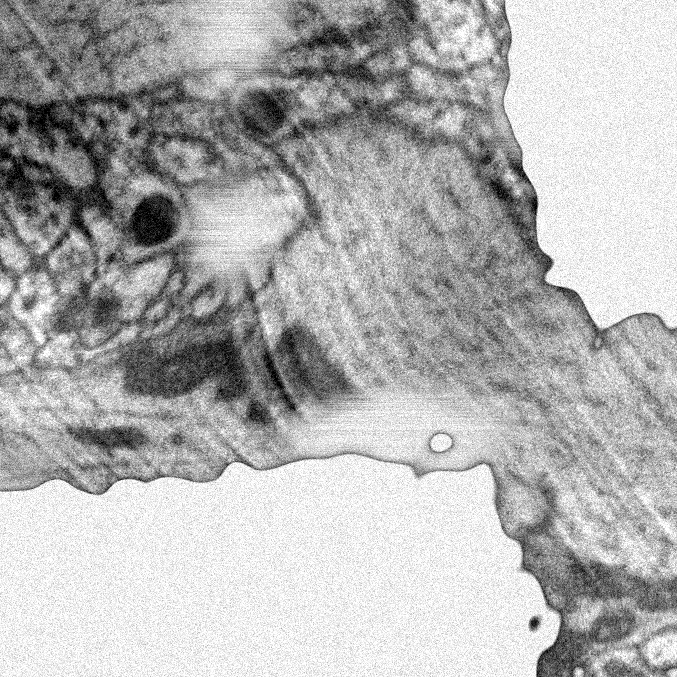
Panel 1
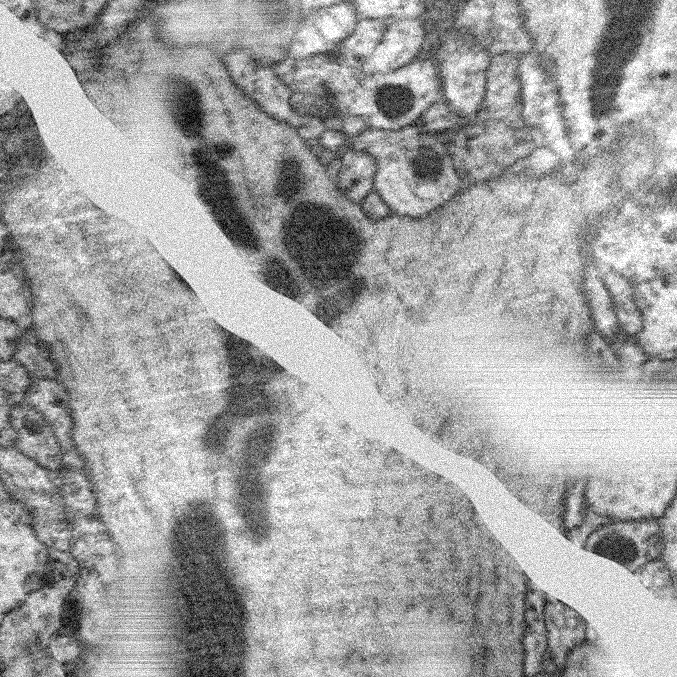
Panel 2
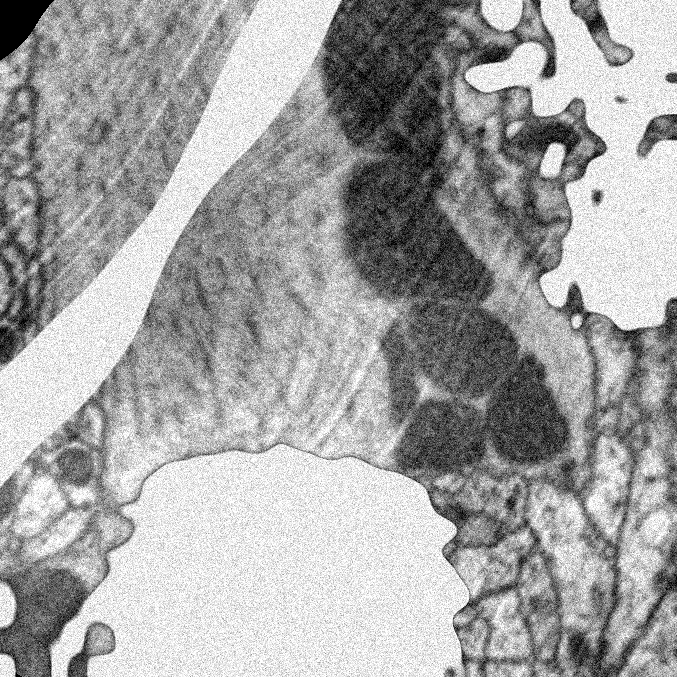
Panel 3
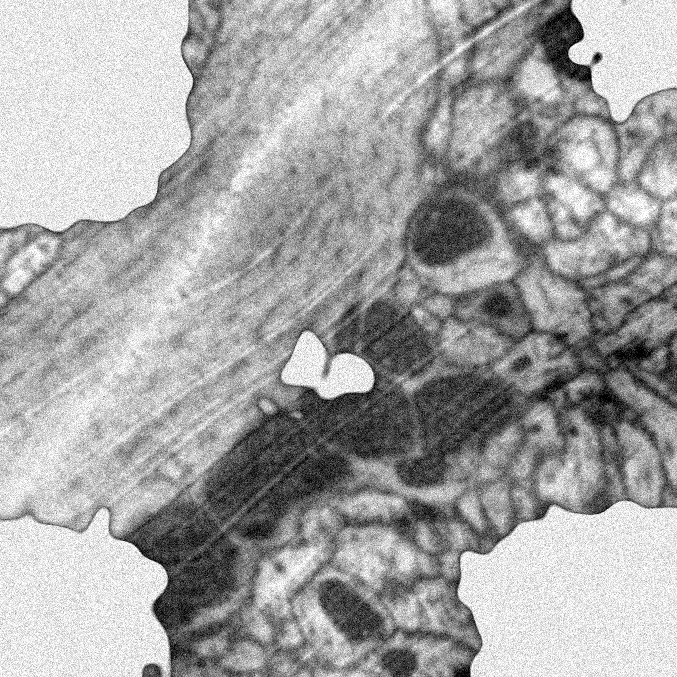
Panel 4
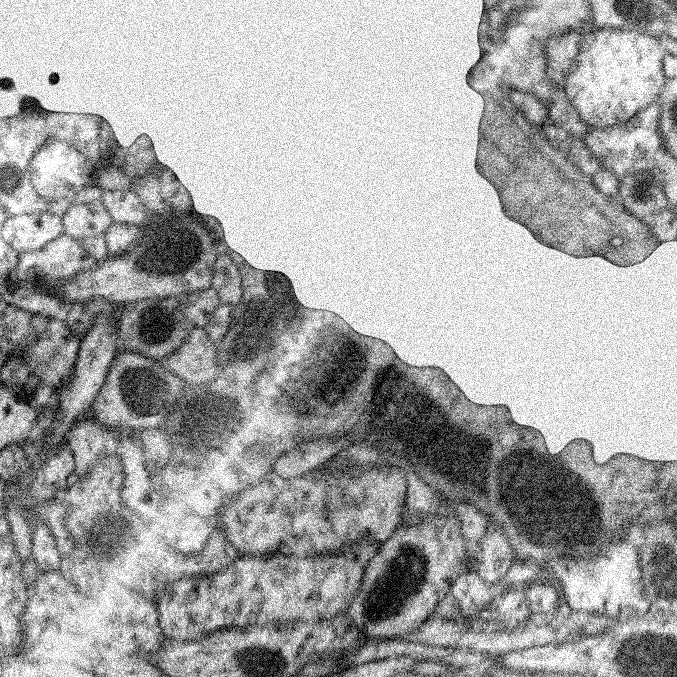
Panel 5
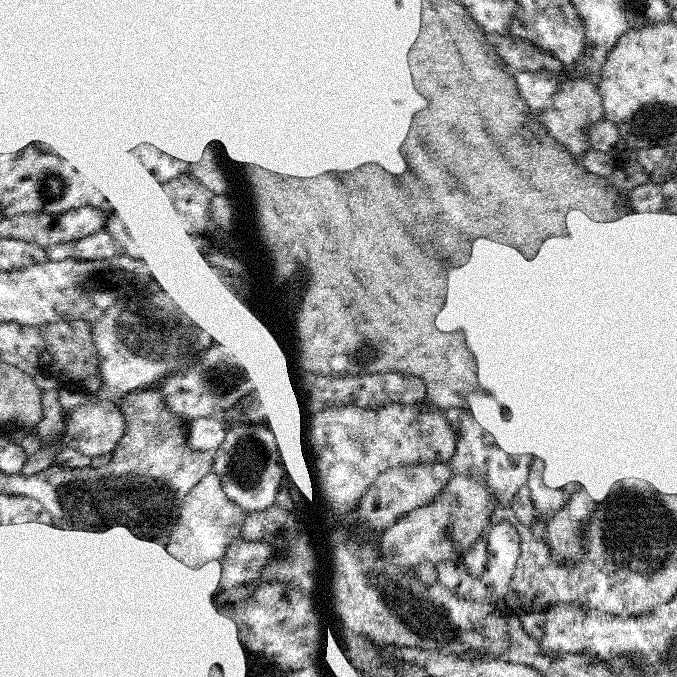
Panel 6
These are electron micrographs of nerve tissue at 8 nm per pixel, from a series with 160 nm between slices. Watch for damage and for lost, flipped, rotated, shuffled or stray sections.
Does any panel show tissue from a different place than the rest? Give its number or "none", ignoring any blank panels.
none

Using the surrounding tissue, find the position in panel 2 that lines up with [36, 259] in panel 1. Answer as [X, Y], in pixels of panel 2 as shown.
[347, 2]

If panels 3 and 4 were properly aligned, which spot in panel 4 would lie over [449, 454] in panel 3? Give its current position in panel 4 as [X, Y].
[413, 337]

